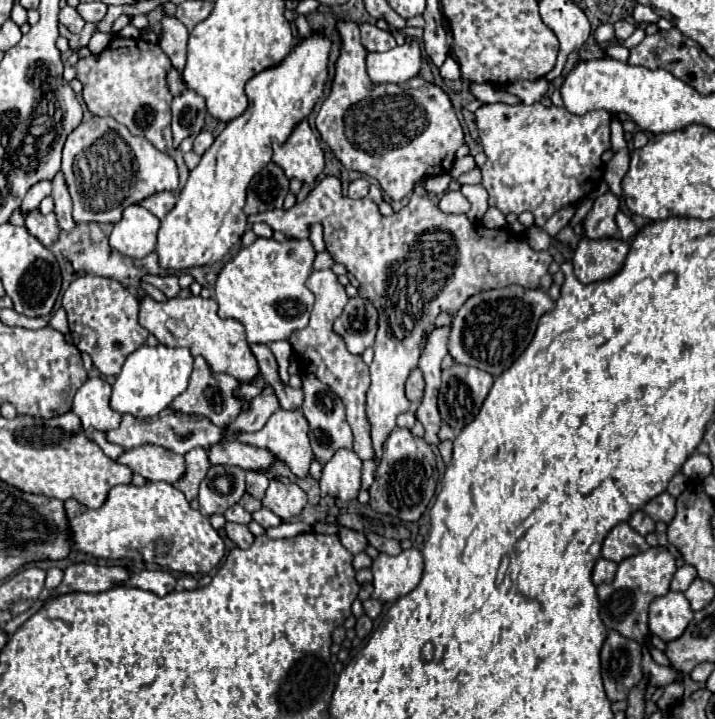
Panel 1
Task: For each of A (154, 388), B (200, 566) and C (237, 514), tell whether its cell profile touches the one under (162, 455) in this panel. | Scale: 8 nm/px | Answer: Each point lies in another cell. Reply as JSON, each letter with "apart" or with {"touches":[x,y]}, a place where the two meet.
{"A":"apart","B":{"touches":[160,480]},"C":"apart"}

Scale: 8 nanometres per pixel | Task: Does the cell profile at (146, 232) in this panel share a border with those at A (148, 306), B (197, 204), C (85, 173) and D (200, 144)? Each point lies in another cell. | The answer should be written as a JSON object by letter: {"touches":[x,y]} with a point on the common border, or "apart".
{"A":"apart","B":{"touches":[157,234]},"C":{"touches":[124,210]},"D":"apart"}

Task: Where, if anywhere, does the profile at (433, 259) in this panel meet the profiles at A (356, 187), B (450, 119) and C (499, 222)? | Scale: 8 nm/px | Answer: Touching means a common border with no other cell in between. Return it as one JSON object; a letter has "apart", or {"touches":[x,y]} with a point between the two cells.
{"A":{"touches":[356,198]},"B":{"touches":[415,186]},"C":{"touches":[491,228]}}

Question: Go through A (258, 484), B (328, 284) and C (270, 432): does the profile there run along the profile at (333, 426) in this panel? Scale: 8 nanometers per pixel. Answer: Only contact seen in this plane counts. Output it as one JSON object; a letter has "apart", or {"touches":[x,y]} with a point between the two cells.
{"A":"apart","B":{"touches":[339,399]},"C":{"touches":[308,432]}}

